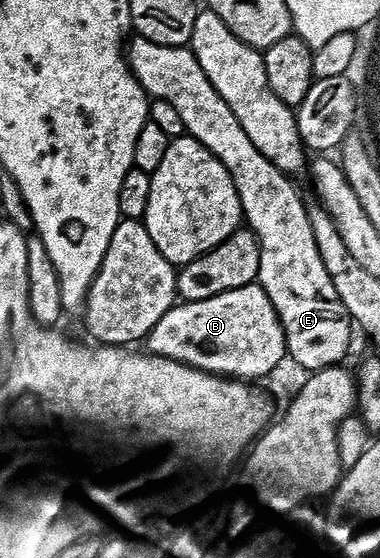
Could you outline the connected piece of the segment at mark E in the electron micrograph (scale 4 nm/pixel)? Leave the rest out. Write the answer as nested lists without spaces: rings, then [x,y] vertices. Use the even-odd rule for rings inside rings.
[[[136,36],[127,43],[126,57],[129,66],[132,67],[132,74],[142,84],[144,93],[153,99],[164,98],[169,101],[184,121],[185,131],[191,137],[197,138],[203,146],[210,148],[214,156],[222,160],[222,164],[226,164],[238,188],[243,221],[255,231],[256,238],[260,241],[258,281],[266,288],[284,325],[287,353],[289,355],[292,353],[293,360],[298,365],[305,366],[305,371],[308,372],[341,363],[348,345],[352,342],[354,323],[346,304],[340,299],[338,288],[334,286],[330,272],[326,270],[322,252],[318,250],[314,228],[308,219],[308,206],[300,199],[299,192],[292,187],[293,179],[279,170],[270,160],[266,160],[266,156],[262,156],[258,148],[254,148],[250,136],[242,132],[242,124],[238,124],[226,100],[218,96],[214,84],[210,84],[206,72],[202,72],[202,64],[198,64],[198,60],[188,46],[167,46],[149,38]]]

